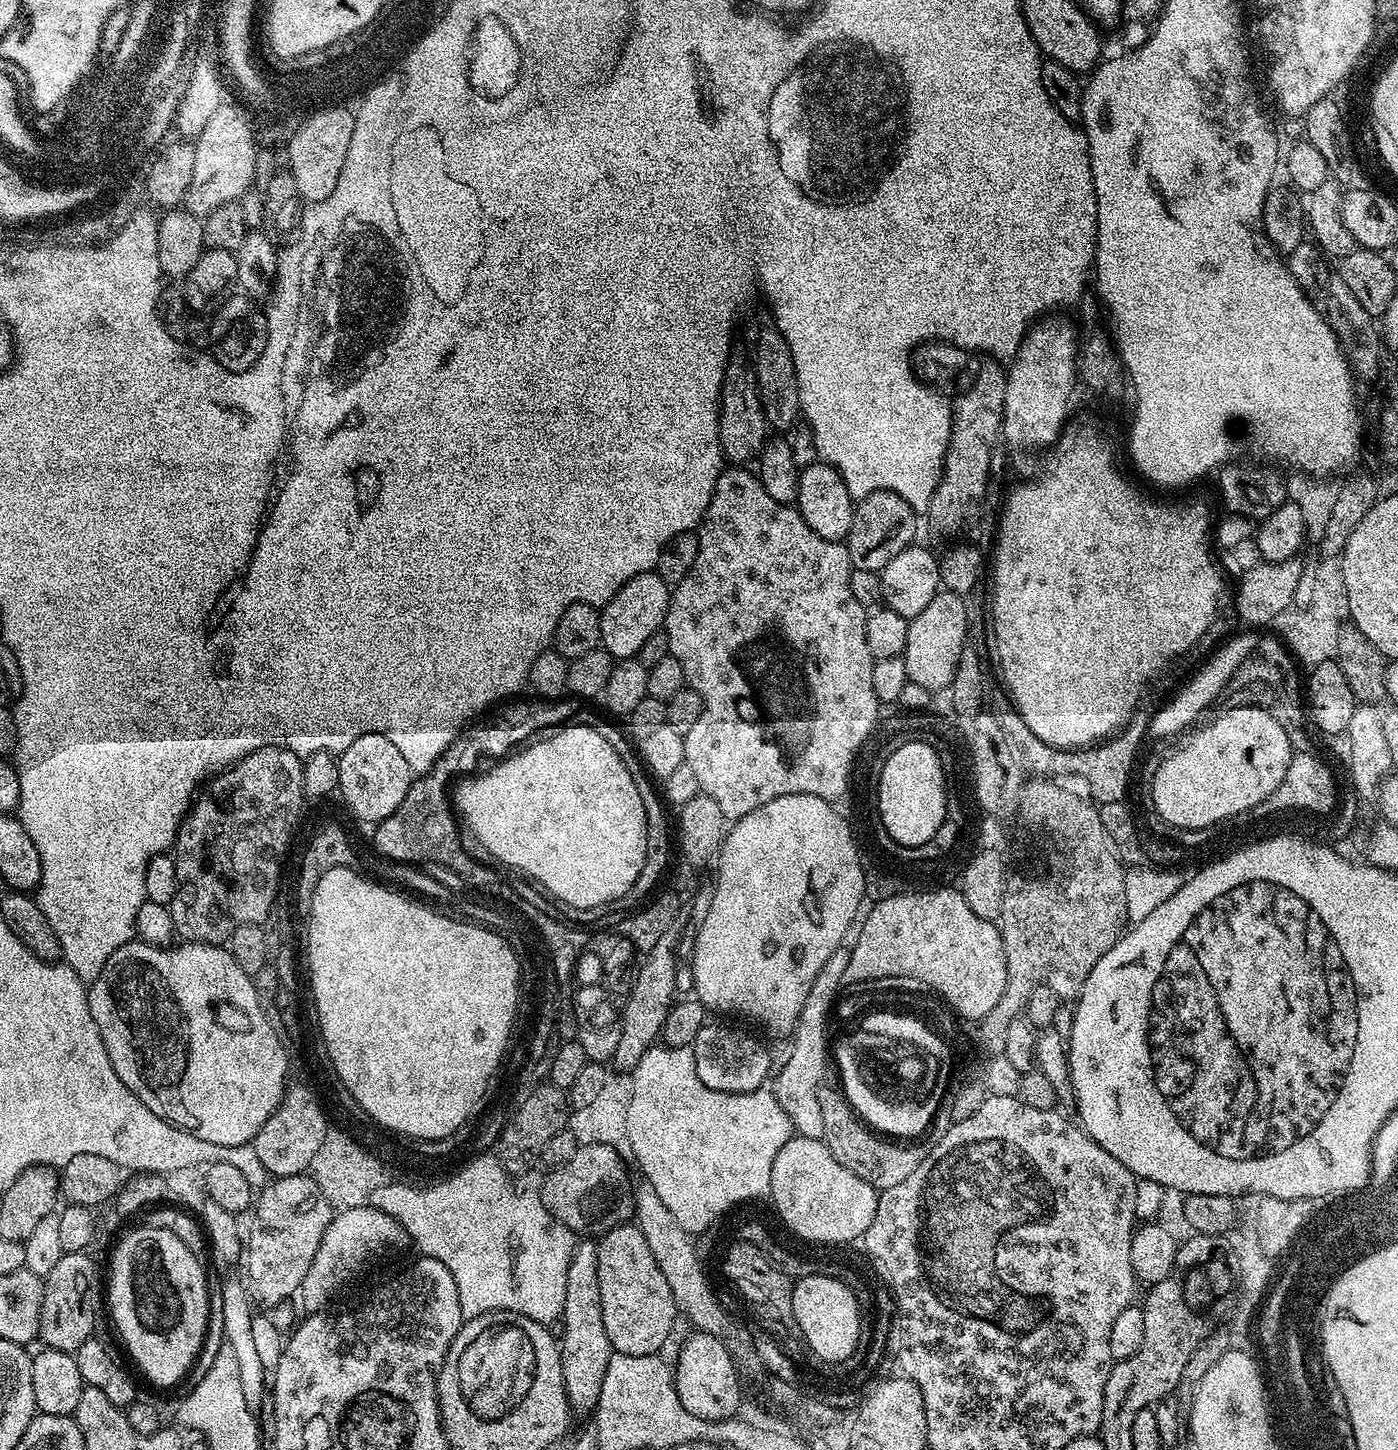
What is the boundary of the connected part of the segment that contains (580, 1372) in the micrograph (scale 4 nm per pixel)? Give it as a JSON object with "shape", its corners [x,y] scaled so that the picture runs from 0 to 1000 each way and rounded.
{"shape":[[[418,854],[409,861],[408,873],[405,876],[405,898],[403,899],[403,919],[400,919],[402,953],[406,968],[413,977],[426,974],[426,968],[431,961],[431,950],[433,950],[433,942],[438,936],[438,926],[433,923],[433,914],[431,914],[431,890],[428,890],[427,856]]]}

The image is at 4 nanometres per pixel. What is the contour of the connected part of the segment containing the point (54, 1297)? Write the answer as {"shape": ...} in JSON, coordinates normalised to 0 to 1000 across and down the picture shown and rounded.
{"shape":[[[46,864],[41,872],[31,881],[31,894],[29,907],[29,921],[31,928],[43,932],[54,933],[59,926],[67,922],[70,903],[70,895],[73,894],[73,886],[70,884],[69,874],[62,864]]]}

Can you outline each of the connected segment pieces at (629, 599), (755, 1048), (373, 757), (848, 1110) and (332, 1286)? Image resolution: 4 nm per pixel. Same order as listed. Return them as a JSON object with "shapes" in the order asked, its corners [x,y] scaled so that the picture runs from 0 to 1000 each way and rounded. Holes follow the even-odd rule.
{"shapes":[[[[469,394],[451,399],[451,401],[448,401],[448,404],[445,404],[445,407],[442,407],[442,410],[439,410],[439,412],[436,412],[436,415],[429,420],[431,446],[441,456],[454,454],[456,448],[459,448],[462,440],[474,434],[479,410],[479,403]]],[[[504,705],[499,710],[499,716],[494,721],[496,735],[499,743],[508,752],[514,753],[543,753],[547,750],[546,744],[553,739],[552,731],[544,717],[540,717],[535,712],[520,709],[518,706]],[[552,737],[552,737],[552,737]]],[[[259,506],[259,509],[253,509],[242,521],[242,548],[246,548],[250,559],[263,570],[278,566],[285,559],[295,537],[293,526],[288,523],[288,517],[273,506]]],[[[587,750],[584,757],[585,763],[588,763],[588,775],[589,777],[588,786],[594,793],[594,796],[597,796],[597,799],[599,799],[599,801],[602,801],[602,804],[605,804],[605,807],[614,810],[614,812],[617,812],[622,819],[627,821],[642,818],[642,815],[646,815],[650,810],[654,810],[659,799],[661,798],[662,792],[660,791],[646,792],[644,790],[646,788],[639,788],[637,786],[627,782],[613,770],[600,750],[592,750]]],[[[261,832],[251,833],[247,836],[241,835],[238,838],[236,846],[233,846],[233,851],[230,851],[230,857],[227,859],[227,865],[225,865],[225,870],[222,870],[222,876],[219,876],[219,881],[215,885],[213,897],[217,899],[217,905],[226,906],[235,899],[235,896],[263,870],[265,866],[278,861],[283,854],[287,854],[286,843],[281,839],[273,834]]]]}

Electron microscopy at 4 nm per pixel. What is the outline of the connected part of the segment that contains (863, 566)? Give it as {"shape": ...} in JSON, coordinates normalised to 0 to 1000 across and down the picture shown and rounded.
{"shape":[[[626,339],[612,346],[609,359],[605,370],[607,384],[610,392],[629,395],[645,379],[653,377],[657,354],[645,343],[639,339]]]}

